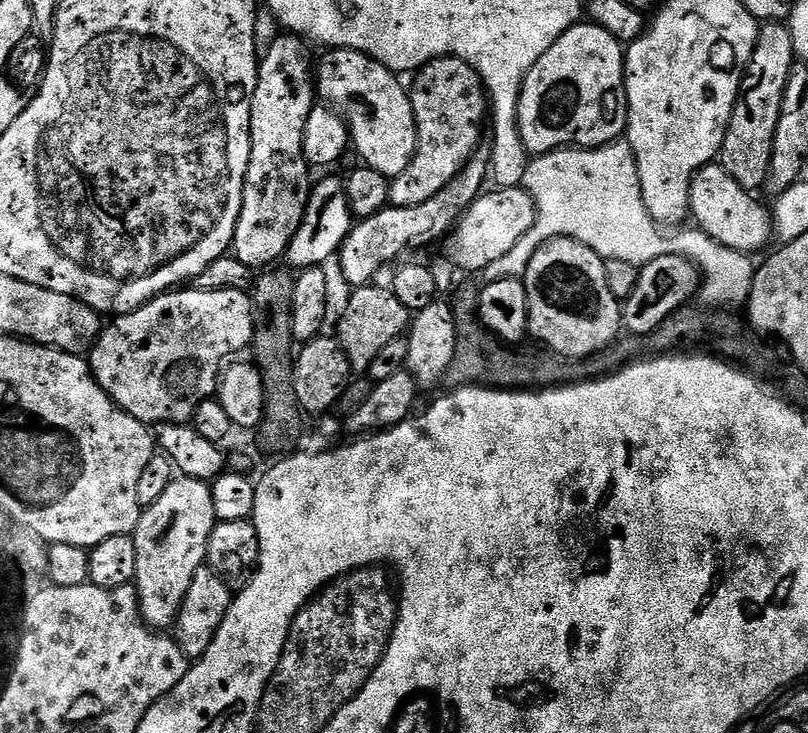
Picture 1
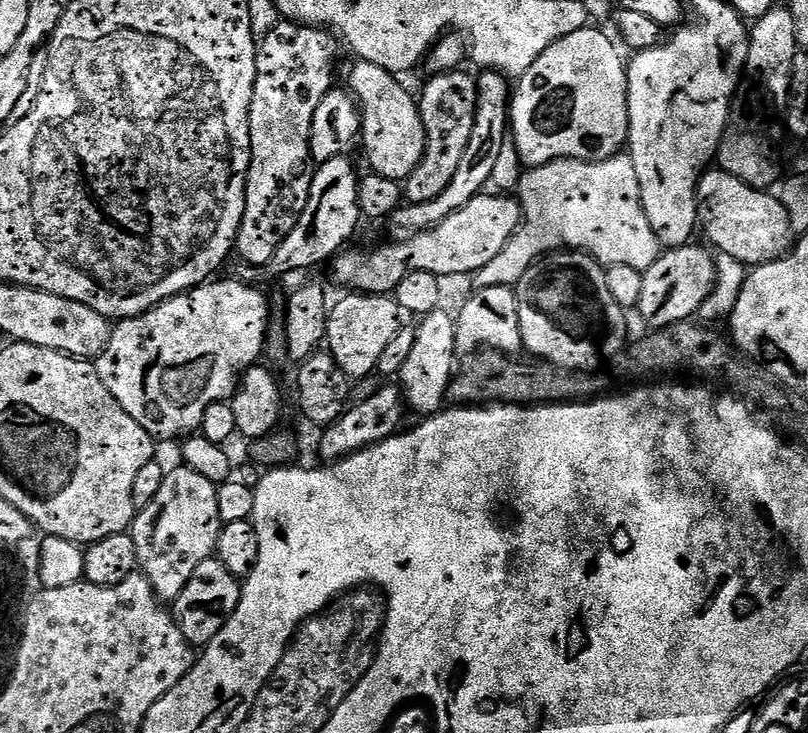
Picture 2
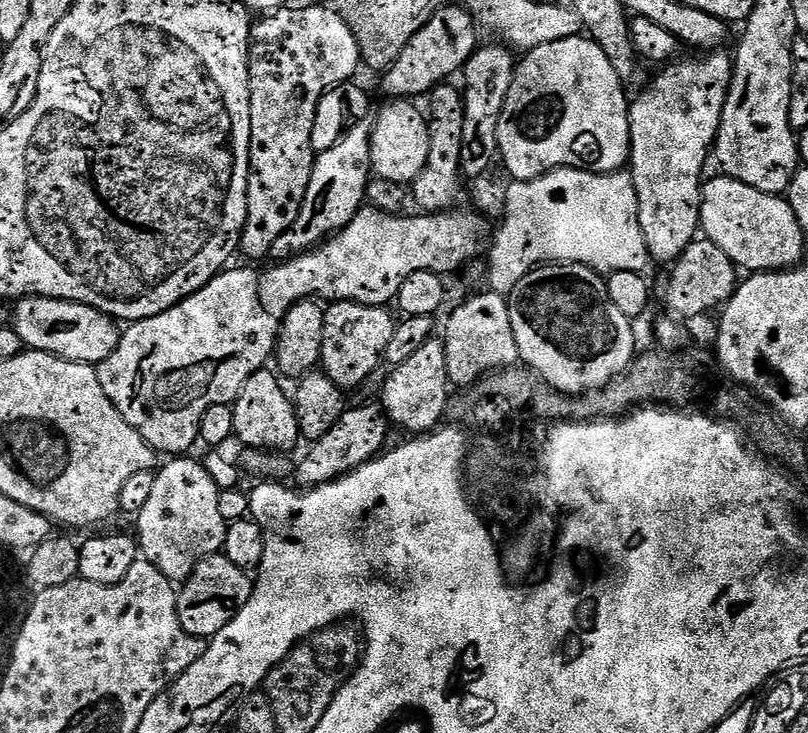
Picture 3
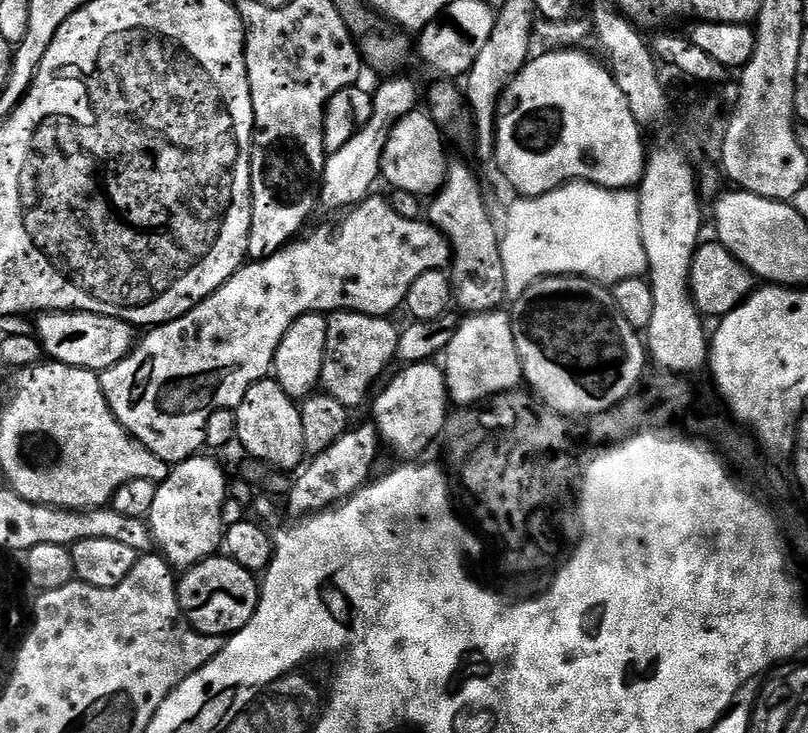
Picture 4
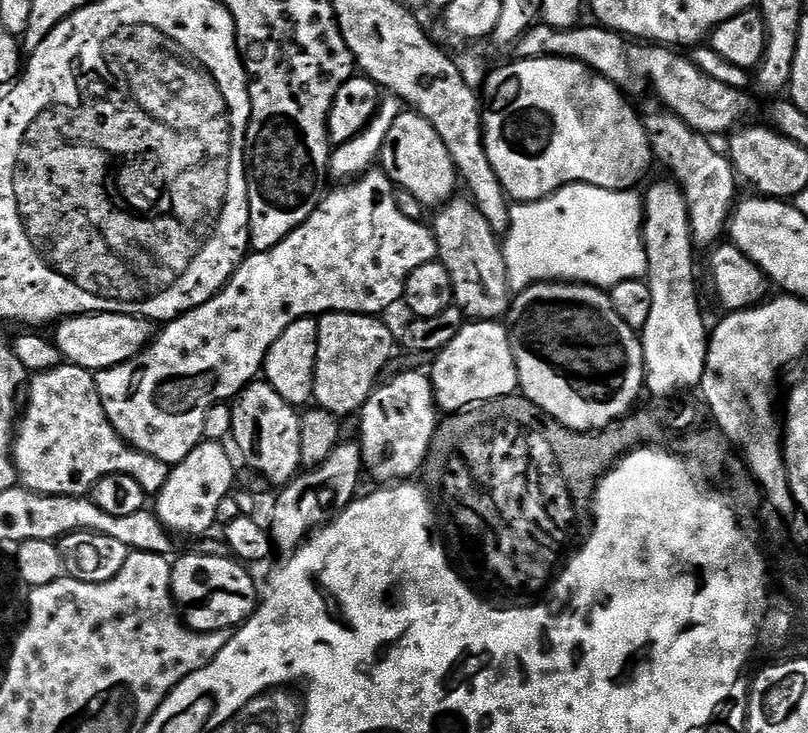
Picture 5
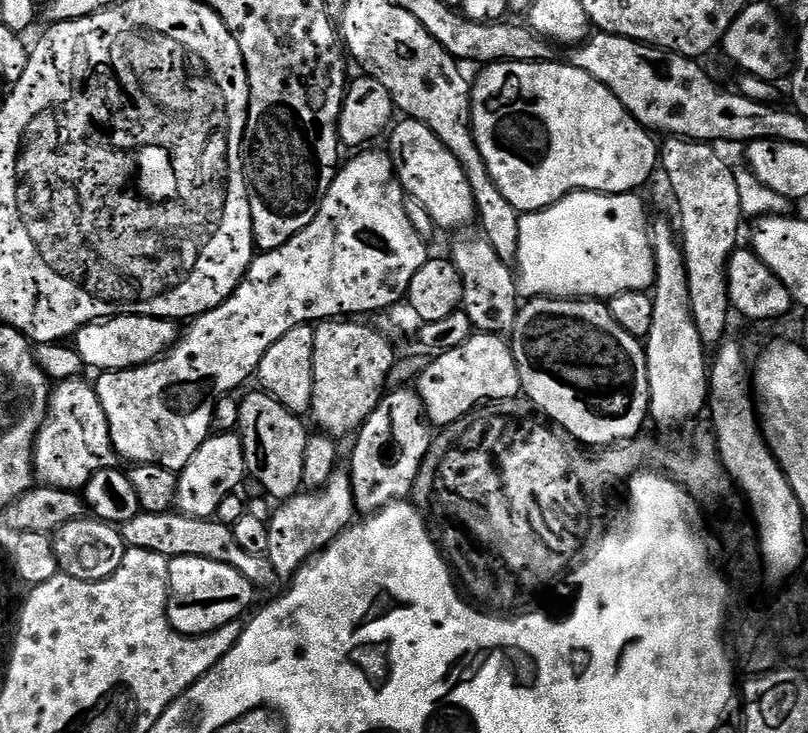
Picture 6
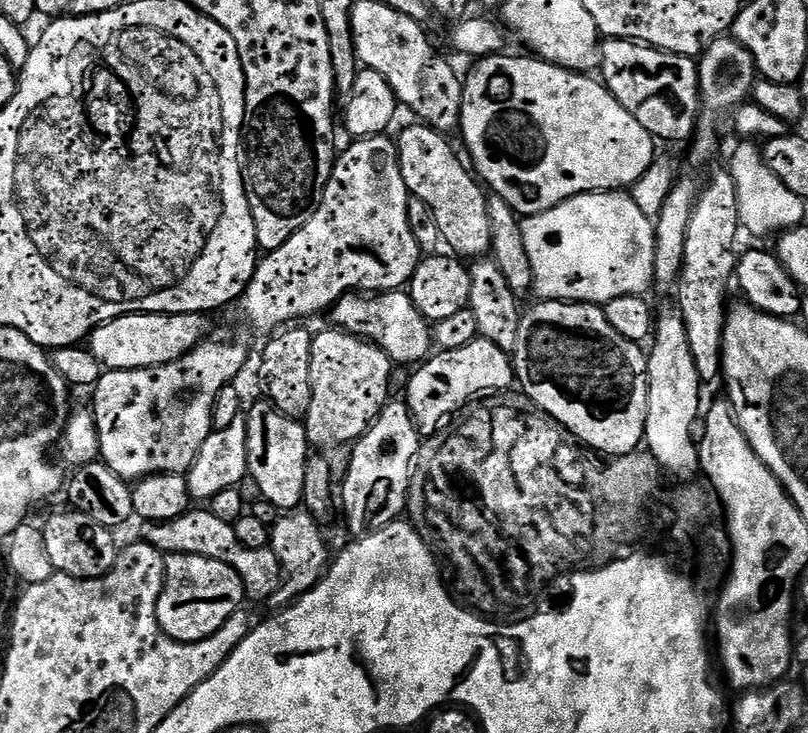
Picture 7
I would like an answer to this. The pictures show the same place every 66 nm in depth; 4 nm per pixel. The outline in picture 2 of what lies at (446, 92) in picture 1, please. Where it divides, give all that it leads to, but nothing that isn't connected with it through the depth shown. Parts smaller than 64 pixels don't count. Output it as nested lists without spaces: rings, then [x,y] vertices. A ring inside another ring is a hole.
[[[464,71],[429,75],[424,89],[418,92],[422,126],[426,130],[426,146],[422,162],[408,175],[403,185],[409,204],[421,204],[438,198],[446,190],[446,186],[450,186],[454,174],[458,174],[458,162],[462,162],[462,153],[470,142],[470,134],[474,130],[474,114],[478,106],[476,76]]]

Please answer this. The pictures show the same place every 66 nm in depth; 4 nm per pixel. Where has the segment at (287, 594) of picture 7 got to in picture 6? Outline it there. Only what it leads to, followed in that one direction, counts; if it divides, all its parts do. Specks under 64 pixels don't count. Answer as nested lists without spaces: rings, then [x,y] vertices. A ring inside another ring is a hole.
[[[344,470],[336,471],[322,490],[304,490],[283,501],[267,522],[270,546],[266,555],[273,573],[285,582],[291,581],[317,553],[327,548],[341,532],[348,531],[357,516],[352,477]]]

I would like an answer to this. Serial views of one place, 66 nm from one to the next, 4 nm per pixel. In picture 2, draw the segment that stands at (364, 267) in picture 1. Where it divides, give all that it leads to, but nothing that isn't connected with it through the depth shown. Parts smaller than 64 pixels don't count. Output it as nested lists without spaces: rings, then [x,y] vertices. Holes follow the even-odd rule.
[[[484,70],[476,76],[478,90],[478,106],[474,114],[474,130],[470,134],[470,142],[462,153],[462,162],[458,162],[458,174],[446,186],[446,190],[433,200],[421,204],[405,203],[390,218],[392,224],[393,241],[399,242],[415,238],[419,232],[426,232],[436,227],[450,214],[462,210],[462,206],[469,204],[474,197],[481,195],[491,185],[494,165],[500,155],[502,146],[510,140],[510,105],[513,89],[510,87],[509,77],[495,70]]]

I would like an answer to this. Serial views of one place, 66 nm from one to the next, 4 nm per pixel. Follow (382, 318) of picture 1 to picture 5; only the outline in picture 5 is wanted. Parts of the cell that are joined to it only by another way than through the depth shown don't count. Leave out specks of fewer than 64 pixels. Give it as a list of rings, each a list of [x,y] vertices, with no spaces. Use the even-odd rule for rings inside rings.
[[[328,312],[319,317],[320,330],[318,334],[318,358],[316,359],[316,382],[314,385],[314,400],[319,407],[332,412],[335,416],[347,418],[348,415],[359,413],[364,403],[370,399],[381,383],[380,375],[384,367],[392,360],[396,352],[396,340],[392,332],[383,324],[383,319],[376,316],[366,316],[362,312]]]

